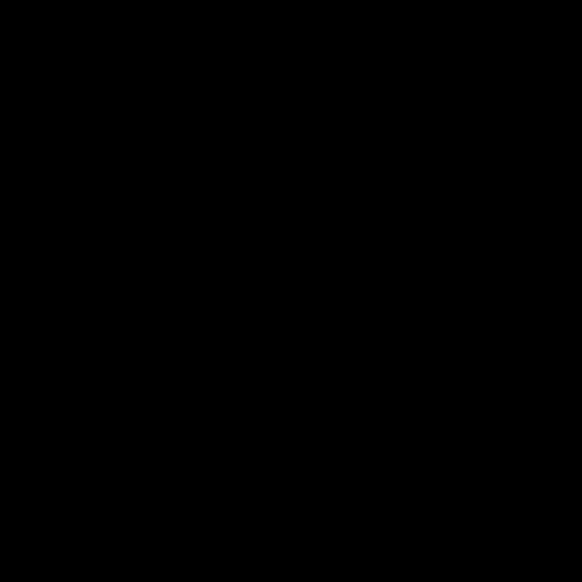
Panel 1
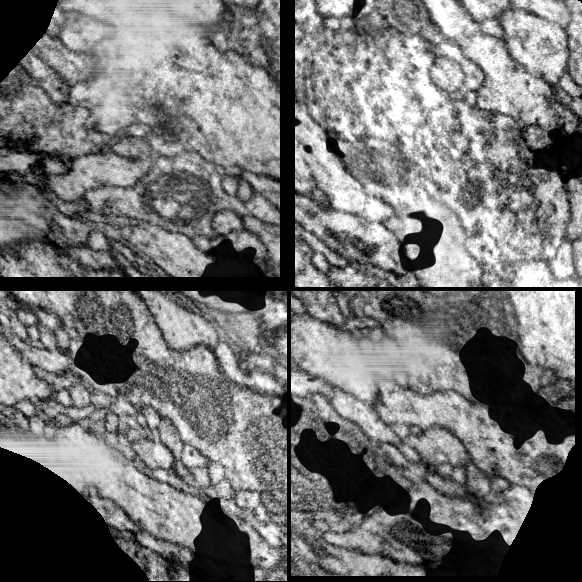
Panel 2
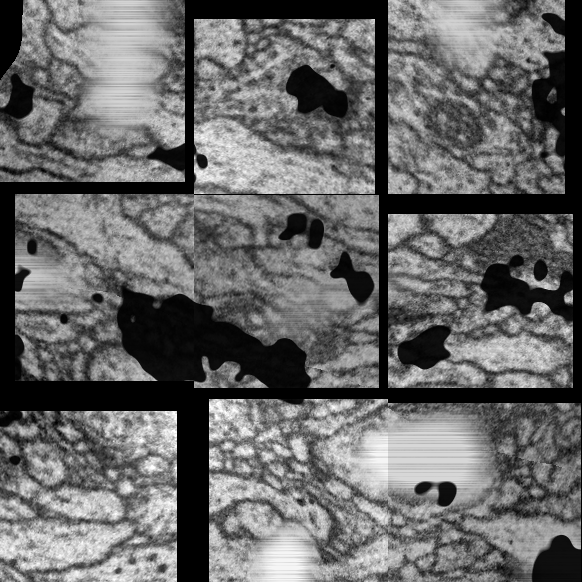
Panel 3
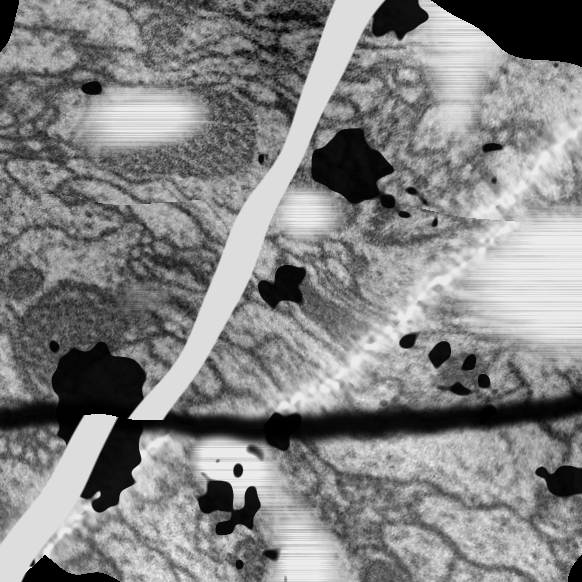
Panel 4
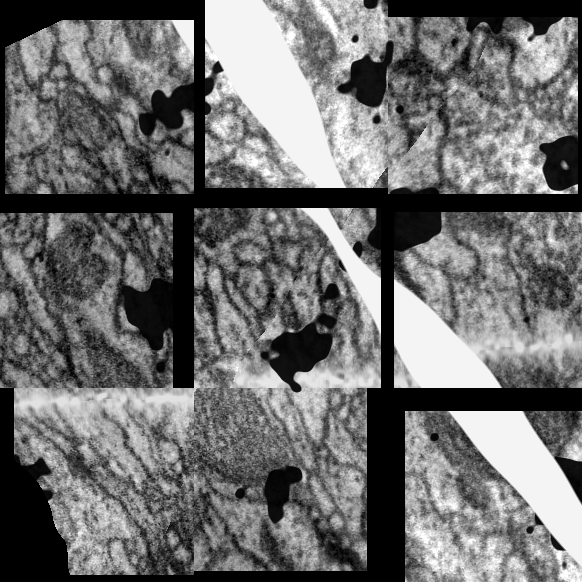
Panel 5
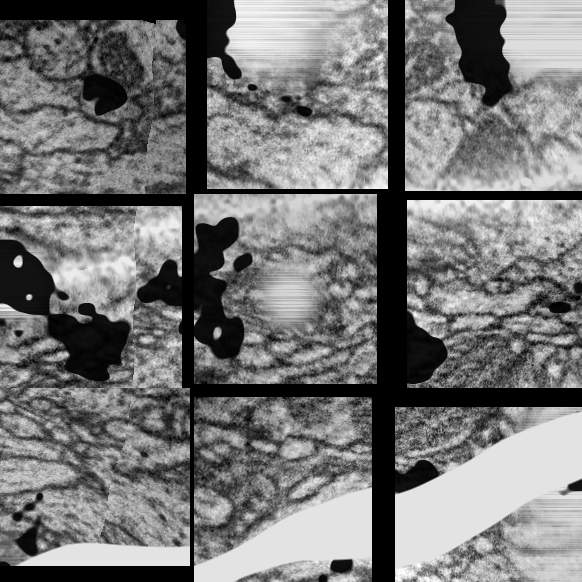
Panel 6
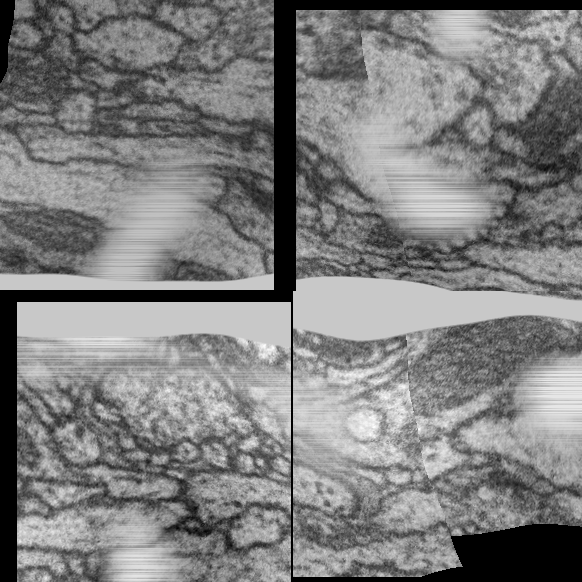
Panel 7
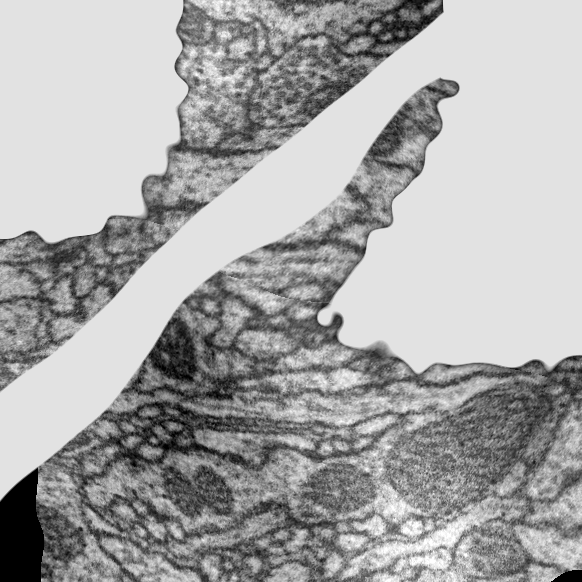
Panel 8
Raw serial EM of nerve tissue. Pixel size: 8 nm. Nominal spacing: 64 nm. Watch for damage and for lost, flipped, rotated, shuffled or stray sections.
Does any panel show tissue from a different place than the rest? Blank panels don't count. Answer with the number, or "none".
none

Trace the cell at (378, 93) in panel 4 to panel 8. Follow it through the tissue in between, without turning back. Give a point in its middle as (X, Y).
(441, 561)

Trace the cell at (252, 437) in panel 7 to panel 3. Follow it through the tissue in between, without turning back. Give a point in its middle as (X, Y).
(246, 451)

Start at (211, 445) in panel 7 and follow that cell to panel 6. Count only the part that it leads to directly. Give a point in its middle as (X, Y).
(154, 423)

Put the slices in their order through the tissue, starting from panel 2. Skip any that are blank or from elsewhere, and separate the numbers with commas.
2, 5, 8, 4, 6, 3, 7

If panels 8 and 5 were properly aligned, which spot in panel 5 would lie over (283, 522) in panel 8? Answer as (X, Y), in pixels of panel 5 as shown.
(71, 355)

